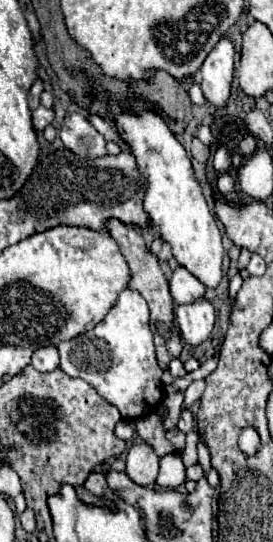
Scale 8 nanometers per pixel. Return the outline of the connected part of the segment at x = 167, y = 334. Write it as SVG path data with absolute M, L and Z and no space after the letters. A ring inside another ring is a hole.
M109 218L107 220L107 230L111 234L111 238L119 244L129 268L131 268L131 280L129 280L129 288L137 290L149 304L149 322L151 322L151 330L153 330L153 340L155 340L155 354L159 358L159 366L167 368L171 358L177 358L181 354L181 336L179 330L175 330L173 326L173 298L169 294L169 286L167 280L159 268L159 262L155 256L151 256L151 252L145 248L143 236L135 232L133 226L127 226L123 222L119 222L117 218Z

